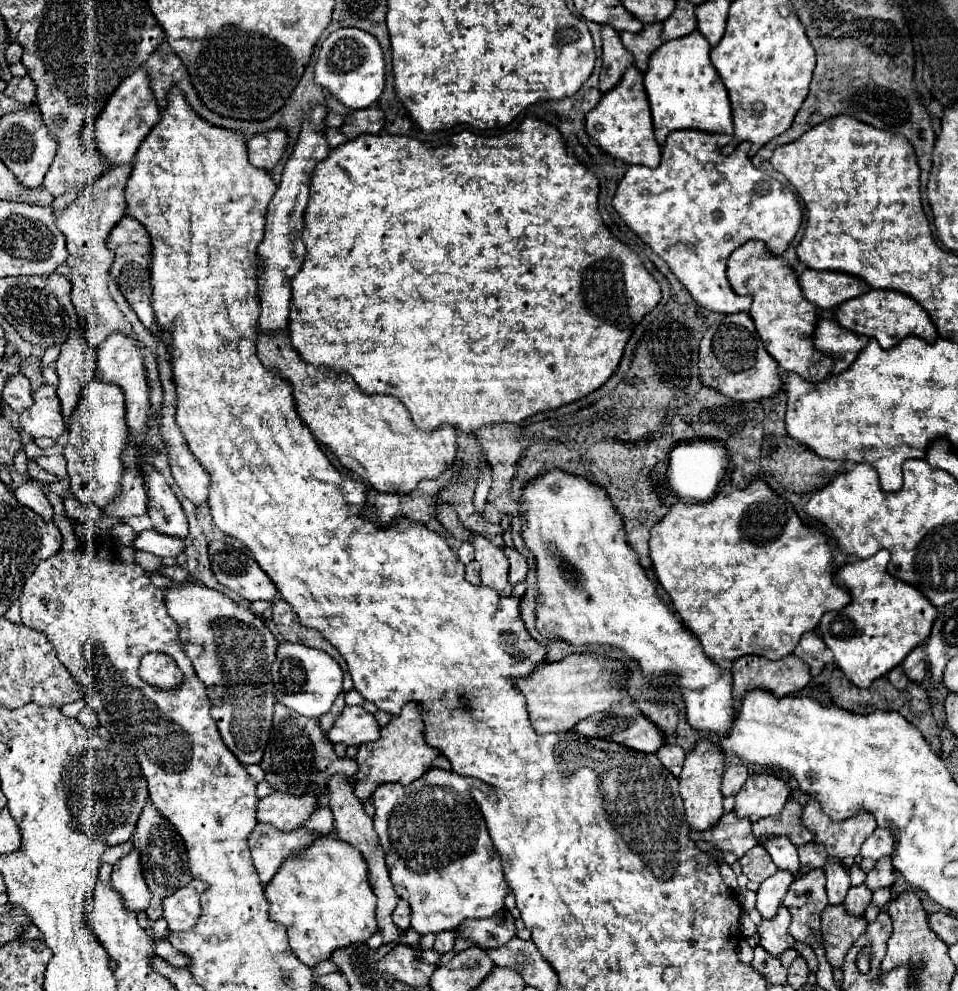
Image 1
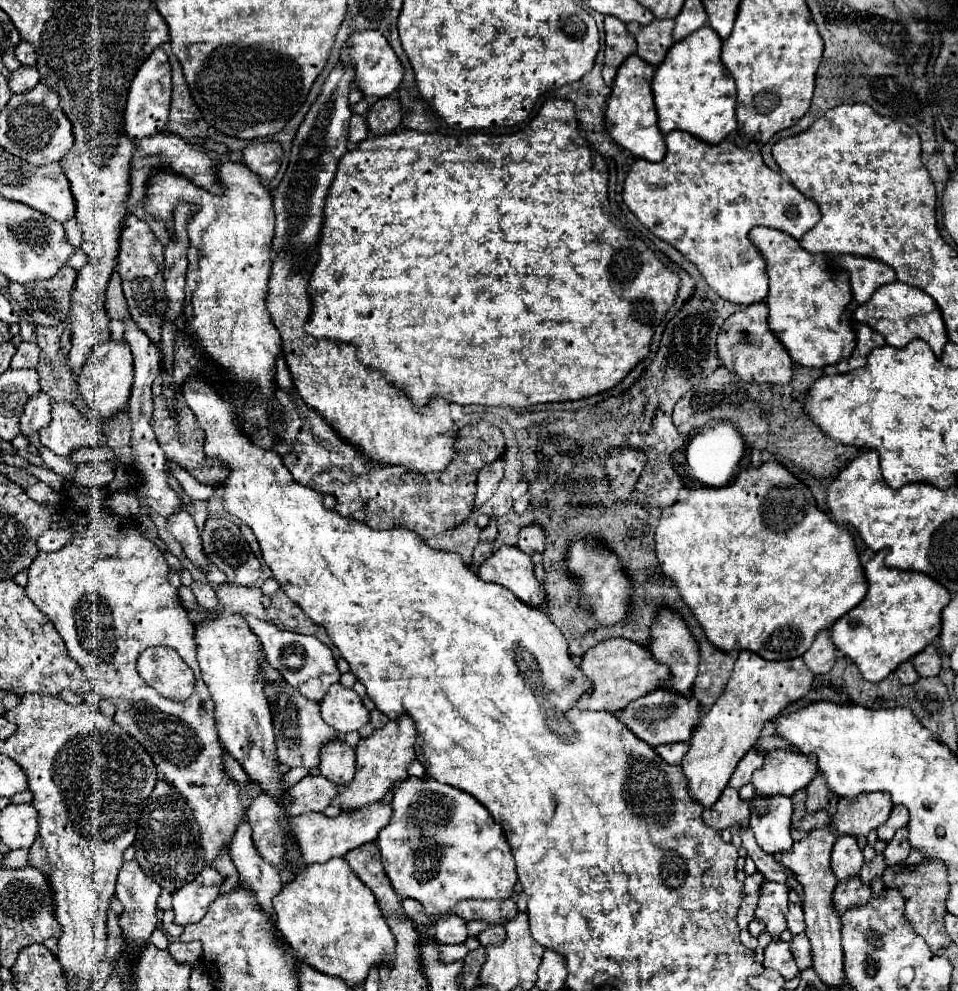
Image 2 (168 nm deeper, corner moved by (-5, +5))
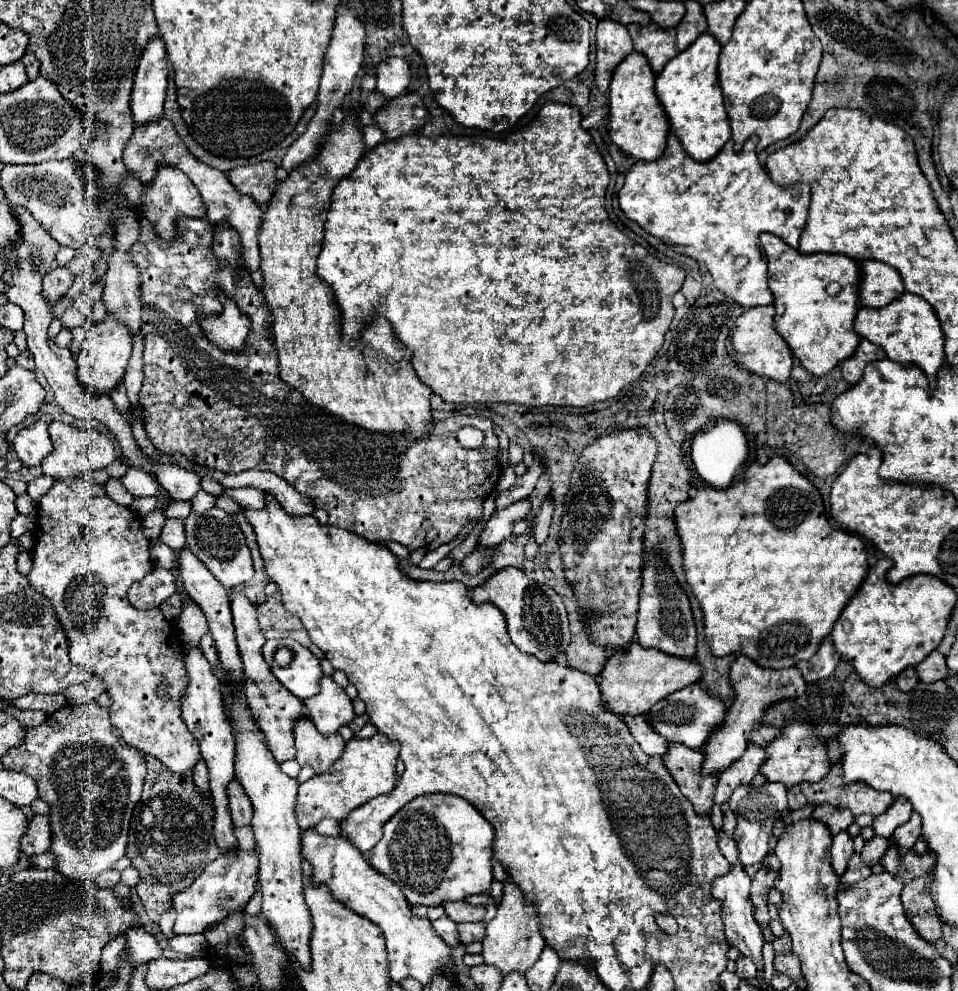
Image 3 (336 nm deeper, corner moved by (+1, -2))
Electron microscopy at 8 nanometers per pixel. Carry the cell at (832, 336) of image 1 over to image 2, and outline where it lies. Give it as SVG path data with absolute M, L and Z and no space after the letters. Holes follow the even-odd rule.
M856 323L854 331L856 331L856 349L854 349L852 357L848 361L844 361L844 367L836 367L838 373L850 373L854 369L864 367L870 351L876 347L884 347L884 343L886 343L884 337L880 333L876 333L874 329L870 329L868 325Z

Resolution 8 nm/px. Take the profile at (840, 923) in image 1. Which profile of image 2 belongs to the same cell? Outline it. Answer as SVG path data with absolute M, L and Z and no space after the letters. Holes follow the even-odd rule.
M854 875L854 879L846 879L846 883L838 883L834 891L834 907L838 913L844 913L854 905L864 905L870 897L872 897L870 883L862 883L860 875Z

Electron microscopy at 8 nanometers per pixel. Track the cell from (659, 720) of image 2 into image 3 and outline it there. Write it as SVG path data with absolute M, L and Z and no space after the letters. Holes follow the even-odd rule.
M690 684L682 690L672 692L670 696L656 702L646 714L646 722L652 726L656 734L660 734L668 742L678 742L688 748L700 748L704 744L704 738L708 738L708 730L716 724L720 726L720 718L724 718L724 704L718 698L710 698L700 690L700 686Z

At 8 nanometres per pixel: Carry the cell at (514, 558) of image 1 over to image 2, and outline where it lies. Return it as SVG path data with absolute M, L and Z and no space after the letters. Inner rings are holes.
M530 523L528 527L522 527L520 535L518 535L518 549L522 549L524 553L532 553L544 551L544 529L538 523Z

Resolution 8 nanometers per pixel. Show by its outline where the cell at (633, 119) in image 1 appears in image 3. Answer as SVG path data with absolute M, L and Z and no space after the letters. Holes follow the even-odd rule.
M632 52L628 58L624 58L618 68L614 70L612 82L610 82L610 106L608 106L608 132L612 142L628 156L644 162L652 162L664 154L666 148L666 136L668 136L668 120L664 116L664 110L654 96L654 72L648 66L648 60Z

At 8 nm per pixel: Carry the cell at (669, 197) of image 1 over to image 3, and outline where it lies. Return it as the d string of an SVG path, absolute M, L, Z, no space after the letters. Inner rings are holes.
M669 135L662 158L654 162L636 162L626 174L624 186L618 194L620 208L630 220L638 222L648 234L660 238L674 252L690 256L692 260L704 264L712 276L714 286L724 296L732 298L744 308L772 304L774 300L768 288L766 260L762 258L758 234L772 232L778 238L782 238L786 244L798 246L800 234L808 220L808 208L810 208L810 186L808 184L780 188L770 180L770 176L764 172L764 168L758 162L756 151L758 140L756 135L752 135L745 142L742 152L734 152L732 150L734 142L730 140L712 160L696 162L680 148L674 135Z

